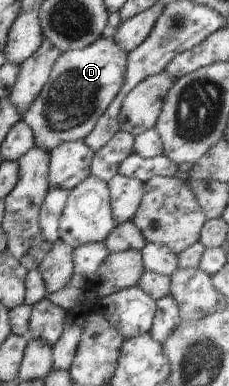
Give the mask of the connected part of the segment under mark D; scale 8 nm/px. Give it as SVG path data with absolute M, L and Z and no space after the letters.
M110 34L84 49L61 52L43 90L22 115L22 121L34 134L35 146L51 152L61 143L84 141L119 94L127 55Z

